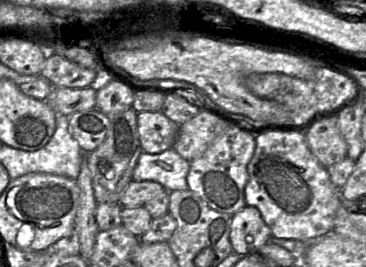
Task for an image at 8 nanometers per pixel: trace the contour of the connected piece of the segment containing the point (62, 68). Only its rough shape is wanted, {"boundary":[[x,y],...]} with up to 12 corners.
{"boundary":[[48,55],[40,75],[53,87],[85,88],[96,71]]}

